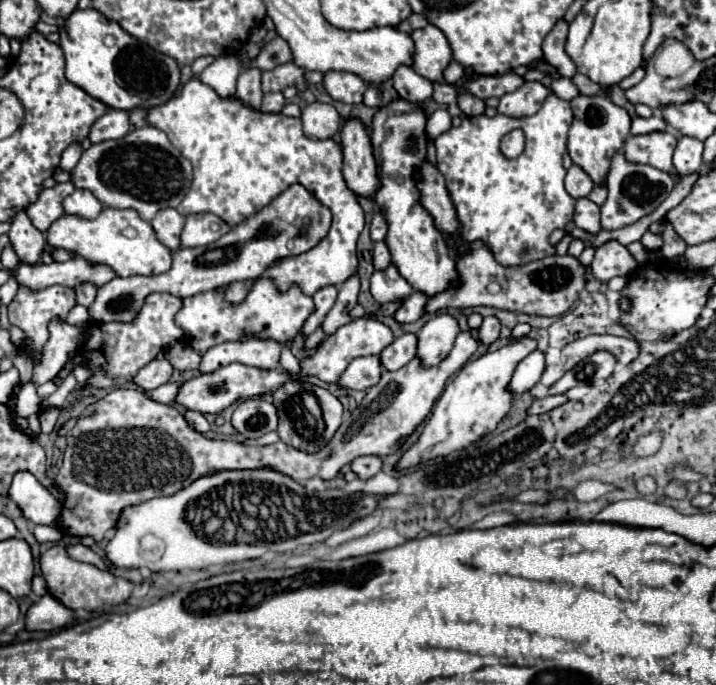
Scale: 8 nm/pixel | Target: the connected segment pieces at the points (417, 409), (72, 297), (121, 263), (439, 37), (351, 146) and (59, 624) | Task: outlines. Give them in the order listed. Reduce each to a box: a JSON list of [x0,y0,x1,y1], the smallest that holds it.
[[56,332,478,542],[8,286,76,362],[46,208,172,278],[410,24,452,84],[342,120,380,198],[26,594,74,630]]

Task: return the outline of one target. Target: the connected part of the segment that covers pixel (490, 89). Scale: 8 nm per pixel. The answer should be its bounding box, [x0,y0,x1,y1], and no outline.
[458,74,522,98]

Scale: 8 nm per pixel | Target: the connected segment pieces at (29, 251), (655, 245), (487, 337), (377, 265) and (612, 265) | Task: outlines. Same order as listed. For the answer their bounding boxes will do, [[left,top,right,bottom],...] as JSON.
[[8,212,44,264],[641,230,664,250],[478,316,500,346],[374,242,390,270],[590,240,638,282]]

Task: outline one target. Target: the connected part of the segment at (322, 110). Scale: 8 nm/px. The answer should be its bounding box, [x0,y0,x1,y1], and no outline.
[302,102,340,138]

